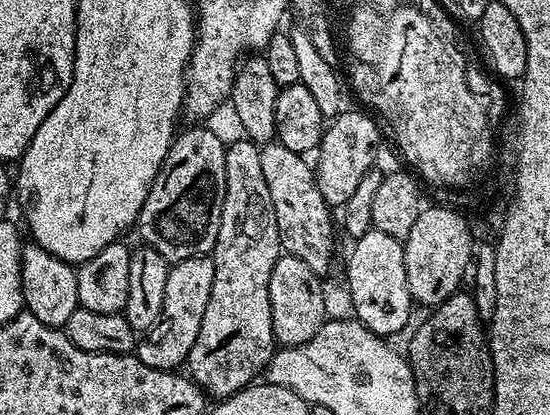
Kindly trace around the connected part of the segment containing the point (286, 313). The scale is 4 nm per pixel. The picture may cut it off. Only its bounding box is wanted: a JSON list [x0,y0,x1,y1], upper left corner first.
[268,255,327,347]

